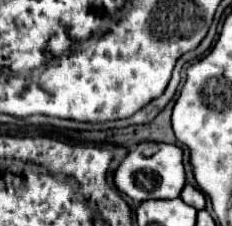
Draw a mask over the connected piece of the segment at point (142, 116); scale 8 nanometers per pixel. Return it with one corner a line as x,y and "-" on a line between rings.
187,57
179,59
177,65
175,65
175,71
173,71
173,77
165,89
163,95
159,95
157,99
153,99
151,103
147,103
143,109
139,109
135,115
127,117
127,119
117,119
117,121
109,121
105,123
107,127
129,127
129,125
141,125
141,123
149,123
155,119
155,115
173,99
175,91
177,91
177,85
179,85
179,73
181,73
181,67
187,63

